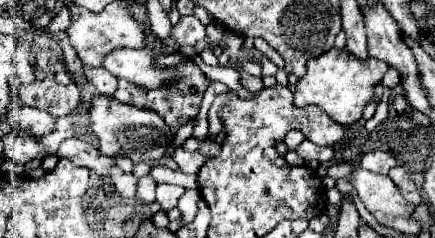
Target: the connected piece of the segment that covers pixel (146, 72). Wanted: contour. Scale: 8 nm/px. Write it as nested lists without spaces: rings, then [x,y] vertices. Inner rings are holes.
[[[147,49],[111,51],[107,59],[103,59],[103,67],[117,79],[133,81],[149,89],[161,87],[165,81],[171,79],[171,71],[151,67],[151,55]]]

